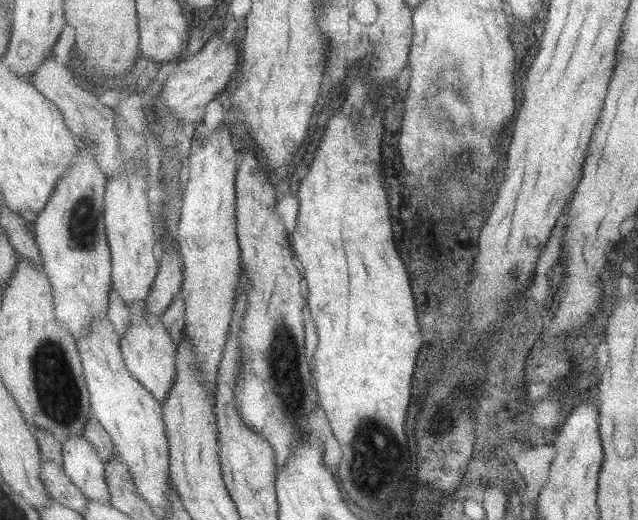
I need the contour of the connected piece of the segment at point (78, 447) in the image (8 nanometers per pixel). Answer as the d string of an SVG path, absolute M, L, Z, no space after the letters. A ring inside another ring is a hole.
M70 436L62 447L64 469L71 480L89 499L110 502L112 496L106 479L106 462L86 436Z

